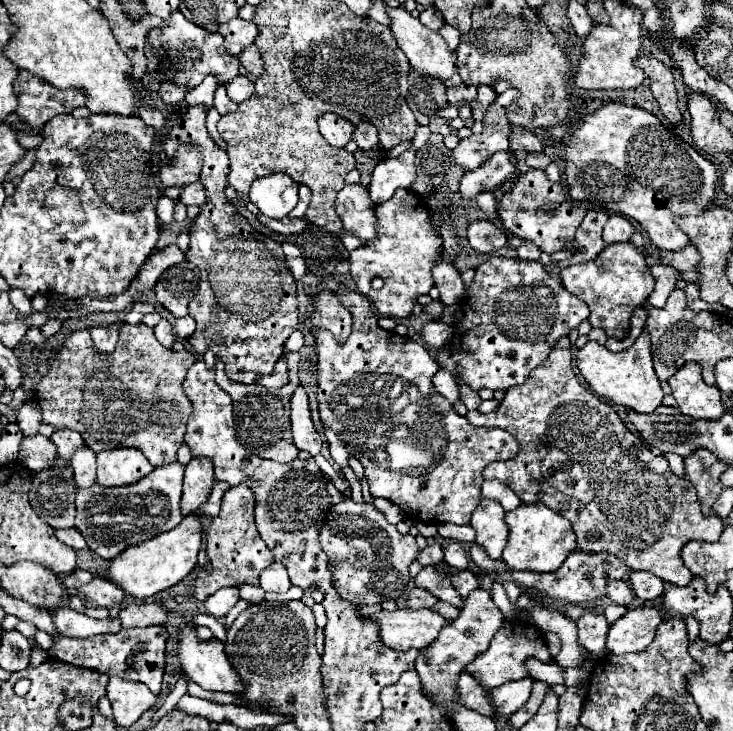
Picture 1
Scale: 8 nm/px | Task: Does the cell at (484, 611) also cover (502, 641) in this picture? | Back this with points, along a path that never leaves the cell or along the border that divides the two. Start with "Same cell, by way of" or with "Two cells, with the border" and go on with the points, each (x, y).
Two cells, with the border (465, 670), (468, 663), (471, 663), (478, 655), (488, 650), (492, 637), (502, 628), (504, 621), (507, 621), (508, 617)

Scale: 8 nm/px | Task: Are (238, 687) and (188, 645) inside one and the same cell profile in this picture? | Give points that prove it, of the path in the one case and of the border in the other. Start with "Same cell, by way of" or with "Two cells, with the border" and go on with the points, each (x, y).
Same cell, by way of (230, 683), (214, 667)

